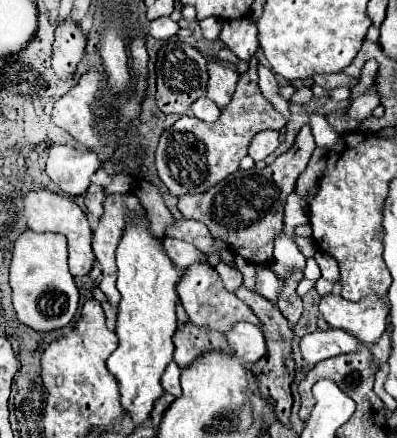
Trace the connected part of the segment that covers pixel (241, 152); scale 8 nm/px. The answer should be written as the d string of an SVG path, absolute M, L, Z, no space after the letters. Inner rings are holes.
M250 63L250 69L240 75L234 99L230 99L226 109L222 109L216 123L202 123L194 115L182 115L170 129L160 135L156 149L158 177L176 197L184 193L204 193L238 169L240 159L248 153L248 145L258 131L282 129L284 125L284 115L278 113L260 93L256 65Z

